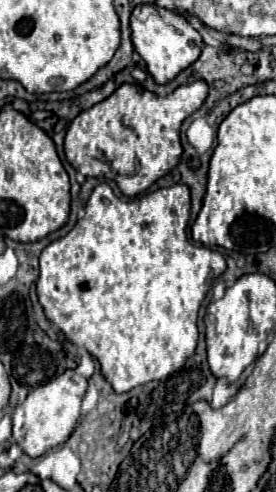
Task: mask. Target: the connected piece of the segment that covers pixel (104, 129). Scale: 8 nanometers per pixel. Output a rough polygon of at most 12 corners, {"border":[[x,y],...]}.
{"border":[[120,85],[82,111],[66,161],[134,197],[182,157],[180,127],[208,97]]}

